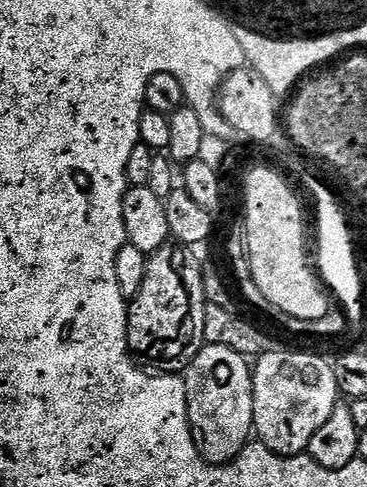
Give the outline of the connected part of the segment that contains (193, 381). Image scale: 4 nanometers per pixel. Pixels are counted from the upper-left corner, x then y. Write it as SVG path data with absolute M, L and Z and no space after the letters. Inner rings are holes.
M204 345L201 352L190 362L185 371L183 383L187 389L187 415L193 432L195 447L212 466L226 466L234 462L237 455L247 447L253 434L253 366L244 355L232 346Z

